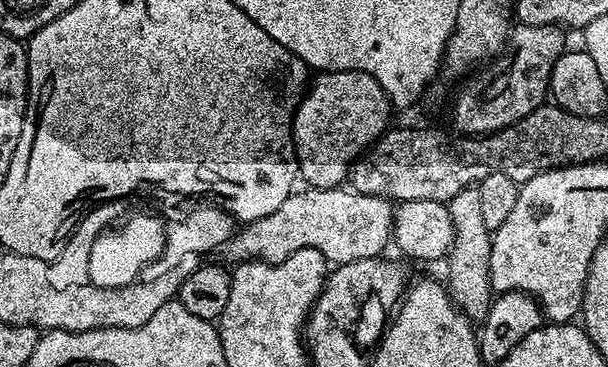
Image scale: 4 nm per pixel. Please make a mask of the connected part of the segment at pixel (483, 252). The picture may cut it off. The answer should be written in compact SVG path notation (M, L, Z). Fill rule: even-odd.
M477 185L466 187L456 197L452 197L448 204L452 225L454 226L454 244L445 256L446 279L452 301L472 321L486 318L492 302L492 288L490 286L490 244L492 233L488 225L484 225L484 217L480 202L480 189Z

